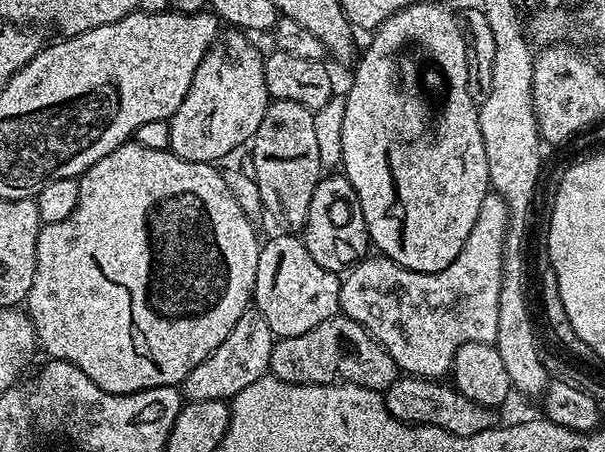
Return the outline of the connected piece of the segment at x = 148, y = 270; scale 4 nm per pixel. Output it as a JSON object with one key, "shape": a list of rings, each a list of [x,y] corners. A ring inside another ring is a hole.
{"shape":[[[136,141],[123,143],[111,153],[107,153],[107,157],[95,161],[95,165],[91,165],[80,175],[77,179],[77,184],[79,185],[79,205],[75,205],[75,213],[71,213],[71,217],[67,217],[64,221],[44,224],[39,233],[39,241],[35,245],[35,277],[29,290],[27,314],[30,321],[33,322],[40,350],[42,347],[49,359],[67,361],[71,365],[83,369],[83,373],[87,373],[87,377],[91,377],[91,381],[95,381],[95,385],[99,385],[99,389],[103,389],[112,395],[130,395],[136,391],[146,391],[147,389],[155,389],[156,387],[177,387],[184,384],[187,373],[191,373],[191,369],[195,369],[195,365],[199,365],[211,353],[215,353],[215,349],[219,349],[219,345],[223,345],[223,341],[229,336],[231,329],[239,321],[239,317],[243,317],[243,313],[250,310],[253,298],[253,286],[255,285],[255,269],[259,269],[259,253],[261,252],[261,243],[259,242],[259,238],[257,239],[256,233],[253,232],[254,220],[246,216],[243,209],[235,203],[231,190],[227,189],[227,185],[224,183],[222,172],[214,164],[192,163],[186,159],[180,159],[179,156],[173,154],[170,150],[147,149]]]}

